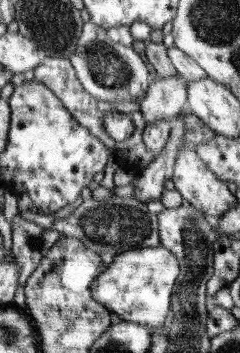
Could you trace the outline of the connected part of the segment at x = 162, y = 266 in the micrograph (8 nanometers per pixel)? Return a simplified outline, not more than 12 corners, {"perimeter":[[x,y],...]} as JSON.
{"perimeter":[[159,244],[116,254],[95,300],[125,322],[163,326],[182,274]]}

